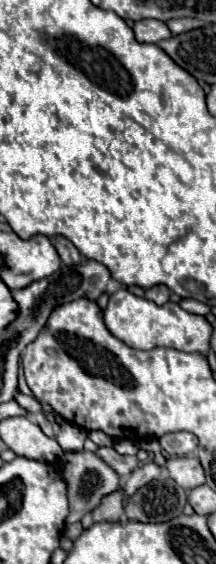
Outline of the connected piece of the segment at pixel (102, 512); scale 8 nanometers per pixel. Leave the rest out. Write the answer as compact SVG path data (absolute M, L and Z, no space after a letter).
M122 489L112 493L112 497L108 497L108 501L104 501L104 505L100 505L100 509L94 509L92 513L86 513L82 519L82 527L88 529L94 523L114 523L114 521L122 521L124 519L124 507L122 507Z

